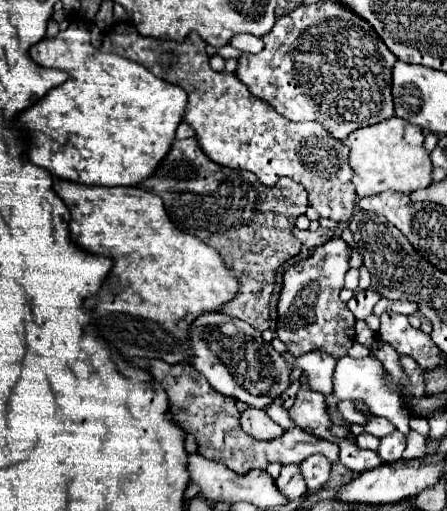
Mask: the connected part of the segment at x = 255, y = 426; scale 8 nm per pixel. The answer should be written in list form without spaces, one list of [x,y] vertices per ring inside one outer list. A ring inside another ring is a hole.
[[[248,407],[242,415],[240,415],[240,425],[242,425],[242,429],[246,431],[246,433],[250,433],[252,437],[256,437],[256,439],[276,439],[276,437],[280,437],[282,433],[284,433],[284,429],[278,425],[278,423],[274,423],[268,415],[266,415],[266,411],[262,411],[262,409],[256,409],[256,407]]]

